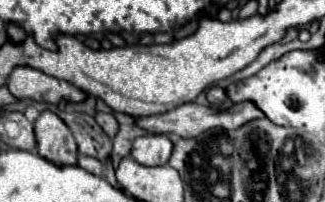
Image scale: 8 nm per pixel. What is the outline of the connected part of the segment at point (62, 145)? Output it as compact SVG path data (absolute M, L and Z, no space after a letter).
M43 111L35 121L37 151L55 165L77 165L77 143L69 127L51 111Z

